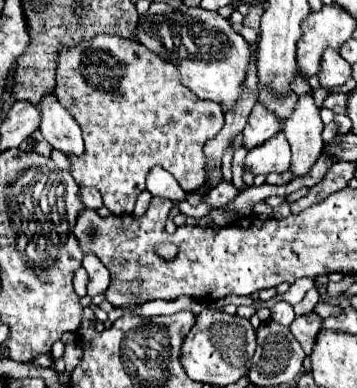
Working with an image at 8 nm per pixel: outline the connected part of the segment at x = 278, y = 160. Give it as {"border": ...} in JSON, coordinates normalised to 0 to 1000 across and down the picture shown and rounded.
{"border":[[[770,348],[765,358],[742,363],[737,374],[709,379],[686,415],[681,415],[681,441],[697,441],[709,451],[754,451],[765,441],[787,446],[804,436],[804,425],[815,420],[815,399],[810,399],[810,369],[798,358],[798,348]]]}

